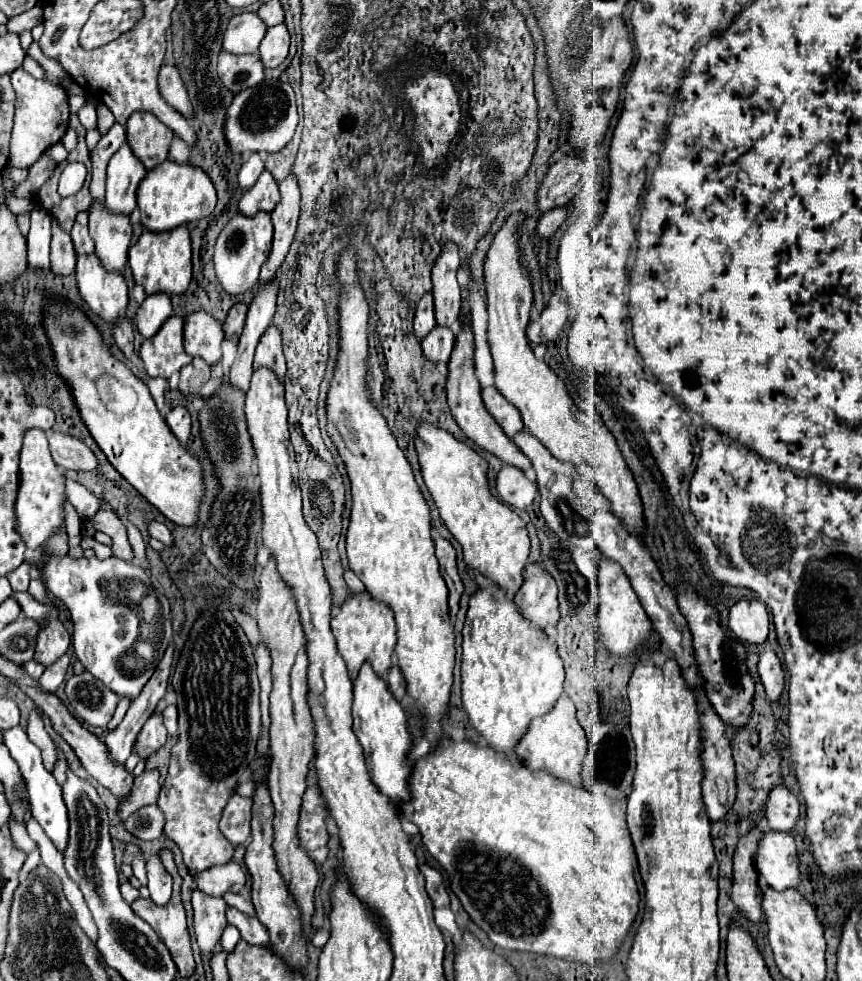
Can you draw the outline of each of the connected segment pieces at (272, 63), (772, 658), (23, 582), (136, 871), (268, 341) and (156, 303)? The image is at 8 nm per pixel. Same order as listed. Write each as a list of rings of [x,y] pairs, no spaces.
[[[285,23],[269,27],[261,41],[261,47],[259,47],[263,65],[267,69],[273,69],[285,61],[287,53],[289,53],[289,31],[287,31]]]
[[[767,649],[761,659],[759,659],[759,675],[761,675],[761,681],[765,685],[765,693],[767,693],[767,699],[773,703],[781,697],[783,689],[785,689],[785,673],[783,673],[783,667],[781,667],[781,661],[779,657],[775,655],[773,649]]]
[[[23,563],[21,567],[17,567],[17,571],[11,571],[11,575],[7,575],[13,591],[27,591],[29,571],[31,571],[31,567],[27,567],[27,563]]]
[[[143,855],[135,857],[135,861],[133,861],[133,875],[141,881],[141,885],[143,885],[143,887],[147,885],[147,871],[145,871],[145,861],[143,861]]]
[[[269,325],[263,333],[257,353],[255,353],[255,367],[269,367],[277,373],[277,377],[285,377],[285,355],[283,355],[283,339],[275,325]]]
[[[155,293],[149,295],[143,305],[137,311],[137,329],[139,333],[149,339],[153,337],[159,327],[173,315],[173,307],[171,307],[171,299],[165,293]]]

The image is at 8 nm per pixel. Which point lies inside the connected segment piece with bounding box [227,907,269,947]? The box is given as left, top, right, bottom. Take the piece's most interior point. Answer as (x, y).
(251, 930)

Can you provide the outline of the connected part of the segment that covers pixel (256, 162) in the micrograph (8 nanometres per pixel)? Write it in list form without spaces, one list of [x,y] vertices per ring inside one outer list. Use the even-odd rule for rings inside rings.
[[[253,153],[239,169],[239,185],[241,189],[249,189],[257,183],[259,175],[263,173],[265,169],[265,163],[263,163],[263,157],[259,153]]]

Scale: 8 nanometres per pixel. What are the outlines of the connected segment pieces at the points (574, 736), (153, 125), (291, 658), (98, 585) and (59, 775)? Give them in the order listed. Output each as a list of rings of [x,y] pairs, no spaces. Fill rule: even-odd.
[[[561,695],[549,713],[545,713],[543,717],[535,717],[529,723],[525,735],[519,739],[519,743],[515,747],[517,759],[525,767],[531,767],[535,771],[547,769],[557,779],[563,779],[571,785],[581,785],[579,771],[581,771],[581,761],[585,757],[585,751],[587,751],[587,737],[585,737],[585,731],[575,717],[575,711],[577,709],[573,705],[573,701],[567,695]]]
[[[147,111],[133,113],[127,121],[127,143],[141,159],[147,171],[167,159],[173,131]]]
[[[269,557],[269,561],[263,565],[261,577],[259,577],[259,603],[257,603],[257,621],[259,621],[259,629],[261,629],[261,639],[263,643],[269,647],[271,651],[271,659],[273,659],[273,691],[271,691],[271,773],[269,773],[269,791],[271,791],[271,799],[275,805],[275,821],[273,821],[273,829],[275,829],[275,853],[277,853],[277,865],[281,875],[285,877],[289,891],[295,895],[299,909],[303,911],[303,923],[307,923],[307,935],[311,933],[311,915],[313,915],[313,893],[315,887],[319,883],[319,875],[317,875],[317,867],[311,861],[309,853],[301,847],[299,843],[299,835],[297,835],[297,823],[299,823],[299,811],[301,811],[301,799],[303,793],[307,789],[307,771],[309,771],[309,761],[315,755],[315,725],[313,725],[313,717],[311,717],[311,709],[307,705],[307,653],[305,653],[305,633],[303,627],[299,623],[299,611],[295,607],[295,597],[291,595],[291,587],[279,579],[279,571],[275,567],[275,559]]]
[[[43,545],[35,549],[35,555],[29,559],[29,563],[39,571],[39,577],[43,579],[47,591],[53,597],[61,599],[65,607],[69,609],[71,621],[75,625],[73,649],[75,649],[77,659],[85,665],[85,669],[93,677],[99,677],[107,687],[111,687],[111,691],[115,691],[119,697],[127,697],[133,701],[143,689],[143,685],[149,681],[149,677],[153,675],[157,663],[161,661],[165,649],[171,643],[171,613],[169,613],[167,599],[163,597],[163,593],[157,595],[163,605],[163,635],[161,635],[161,641],[153,641],[155,643],[153,661],[145,661],[137,655],[137,645],[141,641],[141,617],[139,617],[137,607],[115,603],[109,597],[107,587],[111,581],[119,581],[119,579],[151,581],[149,573],[113,555],[109,559],[97,559],[95,555],[79,557],[79,559],[71,555],[63,555],[63,557],[47,555]],[[127,651],[131,651],[131,655],[125,655]],[[125,659],[141,659],[141,661],[123,663]]]
[[[58,749],[58,761],[55,765],[54,772],[52,773],[57,783],[62,786],[66,780],[66,771],[68,769],[67,761],[62,751]]]

